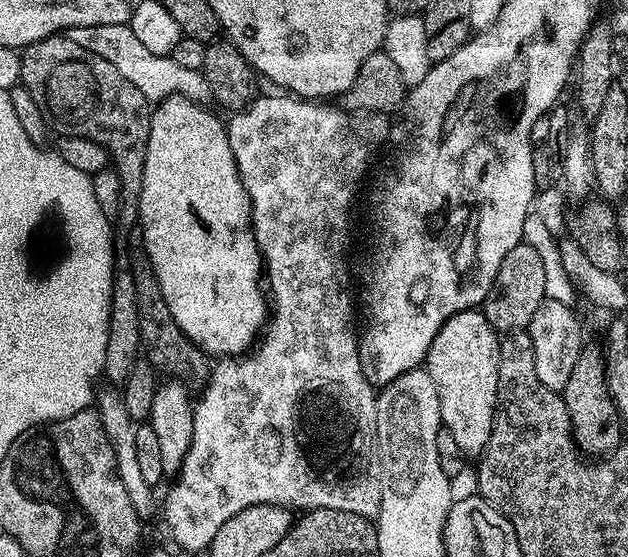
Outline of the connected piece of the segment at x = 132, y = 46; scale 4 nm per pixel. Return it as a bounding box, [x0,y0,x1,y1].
[67,22,210,104]

